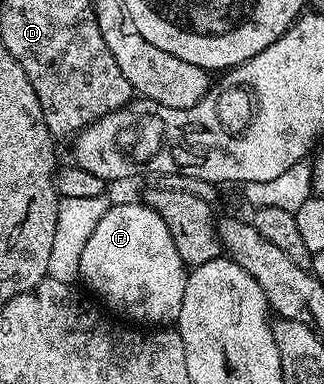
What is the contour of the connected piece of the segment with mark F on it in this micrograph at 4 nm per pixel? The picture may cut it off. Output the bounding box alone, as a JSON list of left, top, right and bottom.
[79,201,189,325]

